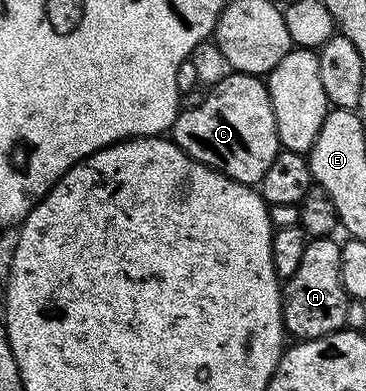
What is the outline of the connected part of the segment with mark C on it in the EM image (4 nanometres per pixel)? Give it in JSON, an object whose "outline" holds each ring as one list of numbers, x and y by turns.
{"outline":[[227,72,227,77,191,109,183,108,174,121,172,139,188,156,218,170,225,177,257,186,279,151,276,115,261,76]]}

